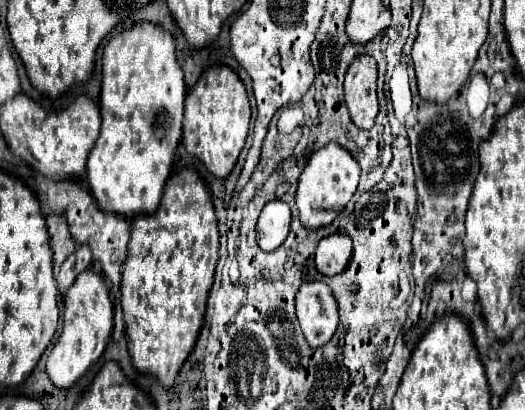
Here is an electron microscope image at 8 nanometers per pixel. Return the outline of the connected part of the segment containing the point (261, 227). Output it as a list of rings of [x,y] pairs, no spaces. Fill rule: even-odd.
[[[274,200],[262,208],[256,224],[258,246],[262,252],[274,252],[290,234],[290,208],[288,204]]]

